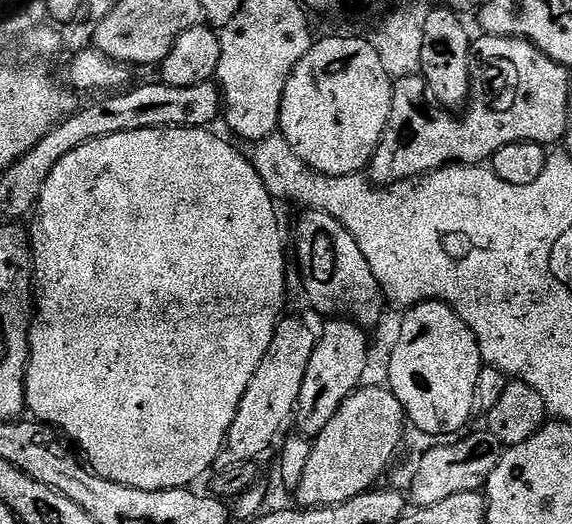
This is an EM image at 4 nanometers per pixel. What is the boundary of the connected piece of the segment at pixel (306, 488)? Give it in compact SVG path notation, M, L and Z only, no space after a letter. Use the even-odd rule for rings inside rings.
M386 385L366 386L349 395L337 416L329 420L325 432L313 439L309 464L297 491L300 507L345 504L353 496L372 489L378 483L375 481L390 468L403 442L407 414L401 408L401 400Z

